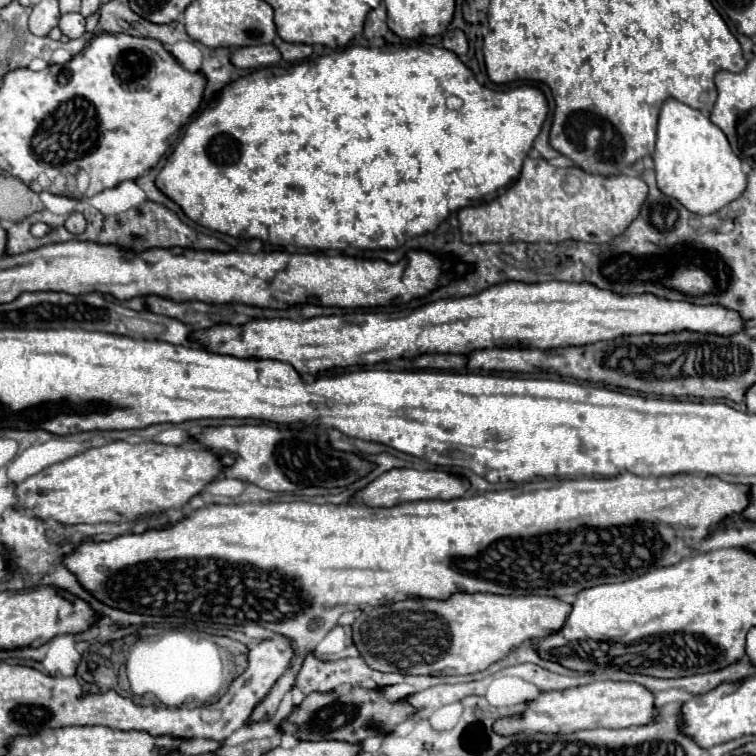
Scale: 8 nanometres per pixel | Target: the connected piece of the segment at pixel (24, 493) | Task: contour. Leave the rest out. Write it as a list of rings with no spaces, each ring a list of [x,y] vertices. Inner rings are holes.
[[[189,440],[181,446],[162,445],[154,441],[142,441],[134,445],[126,441],[110,441],[102,447],[90,447],[16,483],[14,509],[30,509],[42,521],[54,519],[60,523],[124,523],[134,521],[140,515],[154,515],[168,509],[184,507],[190,501],[190,497],[198,495],[206,483],[218,477],[218,473],[222,473],[218,471],[218,459],[214,459],[210,451],[194,440]]]

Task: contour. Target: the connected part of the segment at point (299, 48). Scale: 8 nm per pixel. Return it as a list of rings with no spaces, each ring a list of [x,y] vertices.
[[[282,41],[282,43],[278,45],[278,49],[280,49],[284,61],[290,61],[290,63],[302,61],[302,59],[310,57],[312,51],[314,51],[312,45],[304,45],[304,43],[286,43],[286,41]]]

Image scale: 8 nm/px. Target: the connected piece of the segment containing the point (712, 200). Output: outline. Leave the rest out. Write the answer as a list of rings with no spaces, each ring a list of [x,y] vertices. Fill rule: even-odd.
[[[668,99],[662,109],[660,109],[660,119],[658,119],[658,133],[656,133],[656,149],[652,153],[652,159],[656,163],[656,179],[658,179],[658,189],[664,195],[670,195],[678,199],[688,211],[694,211],[698,215],[710,215],[718,211],[718,207],[724,207],[726,203],[738,199],[742,191],[747,186],[747,174],[742,171],[742,161],[738,155],[734,155],[724,131],[714,125],[702,111],[692,109],[676,99]]]

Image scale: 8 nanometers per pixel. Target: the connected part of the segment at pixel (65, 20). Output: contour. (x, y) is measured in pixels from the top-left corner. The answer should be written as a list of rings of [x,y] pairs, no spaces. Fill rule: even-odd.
[[[66,13],[60,17],[60,31],[70,37],[70,39],[78,39],[86,33],[86,21],[80,13]]]

